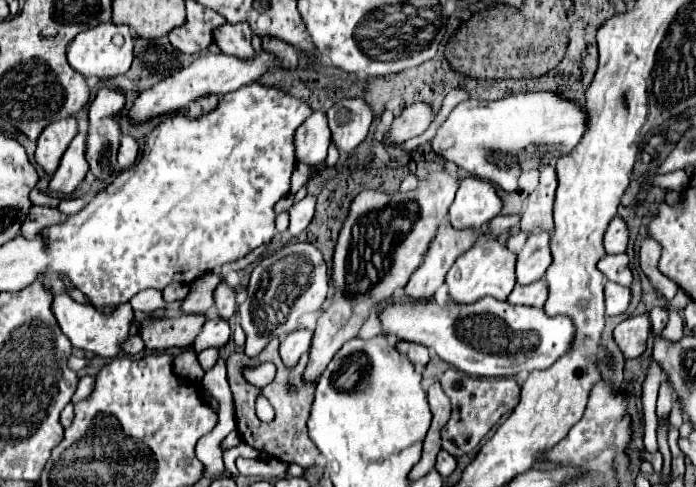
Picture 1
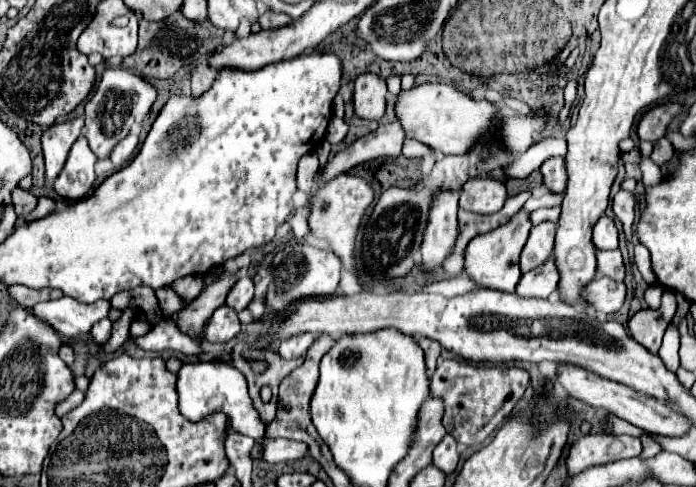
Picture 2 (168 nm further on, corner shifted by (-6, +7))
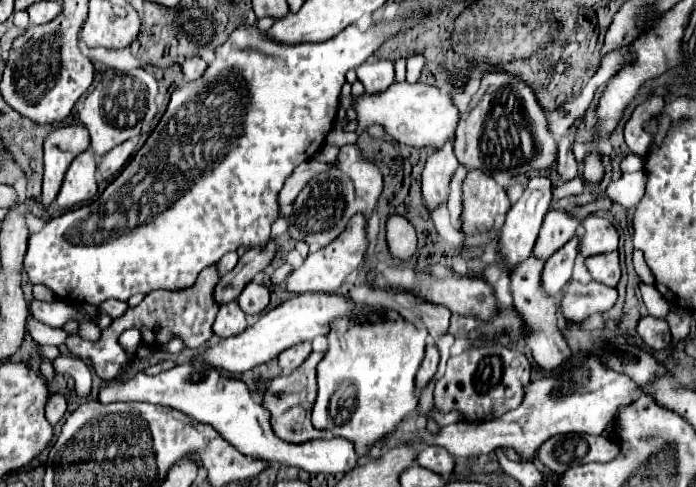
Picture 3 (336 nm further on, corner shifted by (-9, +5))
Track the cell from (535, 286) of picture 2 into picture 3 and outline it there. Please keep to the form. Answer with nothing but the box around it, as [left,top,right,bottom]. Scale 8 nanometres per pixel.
[542,237,578,295]

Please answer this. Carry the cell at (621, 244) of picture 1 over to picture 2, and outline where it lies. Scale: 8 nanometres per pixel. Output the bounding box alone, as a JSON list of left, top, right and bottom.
[593,215,619,249]

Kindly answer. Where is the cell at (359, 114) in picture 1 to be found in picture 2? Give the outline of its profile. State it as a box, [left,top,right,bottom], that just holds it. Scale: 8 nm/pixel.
[353,73,385,121]

